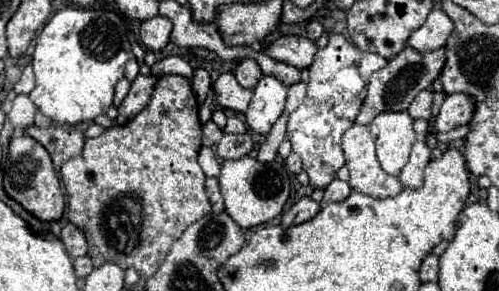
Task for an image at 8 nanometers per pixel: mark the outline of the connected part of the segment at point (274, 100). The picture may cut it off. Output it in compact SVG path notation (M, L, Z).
M263 75L253 89L253 99L245 113L247 125L259 135L267 135L285 109L285 97L287 87L275 75Z

